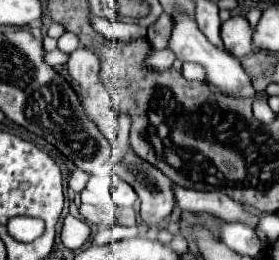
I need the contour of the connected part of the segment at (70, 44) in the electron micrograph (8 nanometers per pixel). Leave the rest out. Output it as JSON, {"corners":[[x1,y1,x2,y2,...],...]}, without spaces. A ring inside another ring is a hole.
{"corners":[[66,31,60,39,58,39,58,49,66,51,66,53,72,53,76,47,78,47,78,37,74,37,70,31]]}

